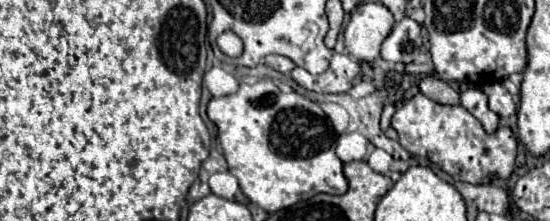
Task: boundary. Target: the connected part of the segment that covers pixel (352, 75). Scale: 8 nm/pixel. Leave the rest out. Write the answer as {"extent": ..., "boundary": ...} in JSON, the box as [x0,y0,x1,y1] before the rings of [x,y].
{"extent":[290,54,362,94],"boundary":[[[334,54],[334,58],[330,60],[330,68],[324,74],[312,76],[304,68],[294,68],[290,74],[292,74],[294,82],[298,82],[306,90],[312,90],[318,94],[348,92],[352,86],[362,82],[360,62],[346,54]]]}

